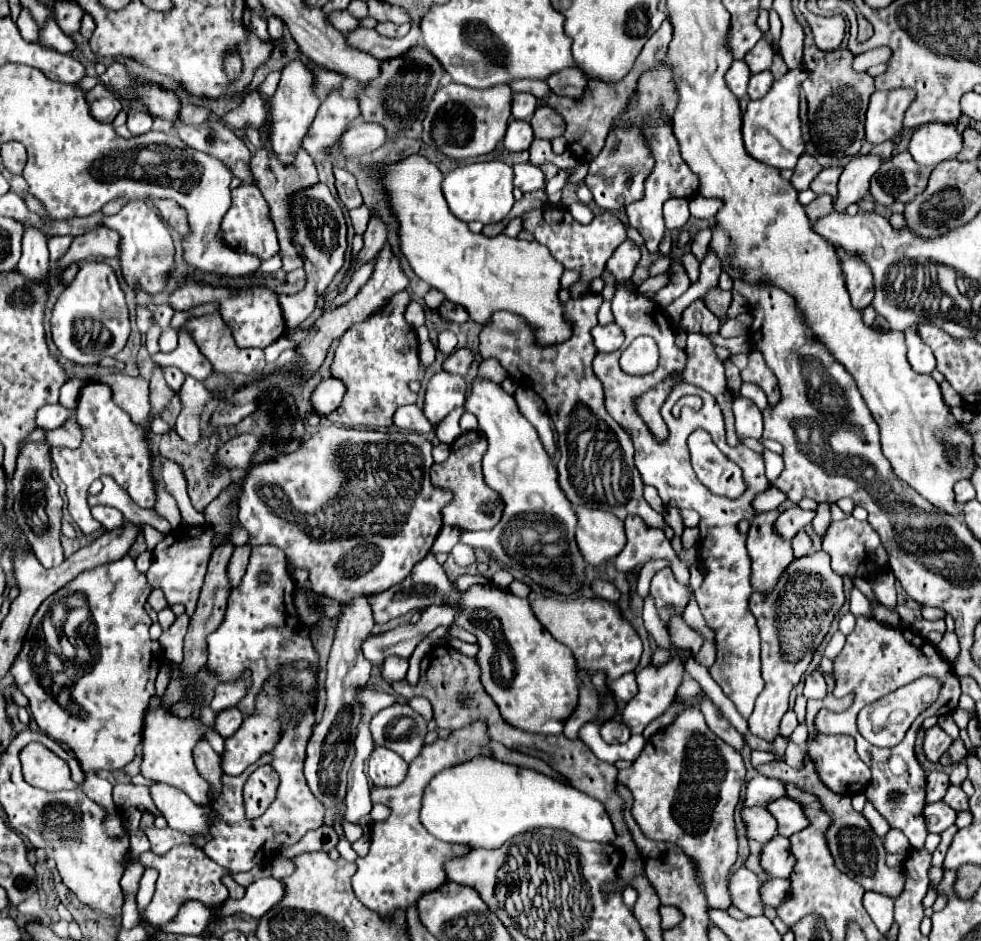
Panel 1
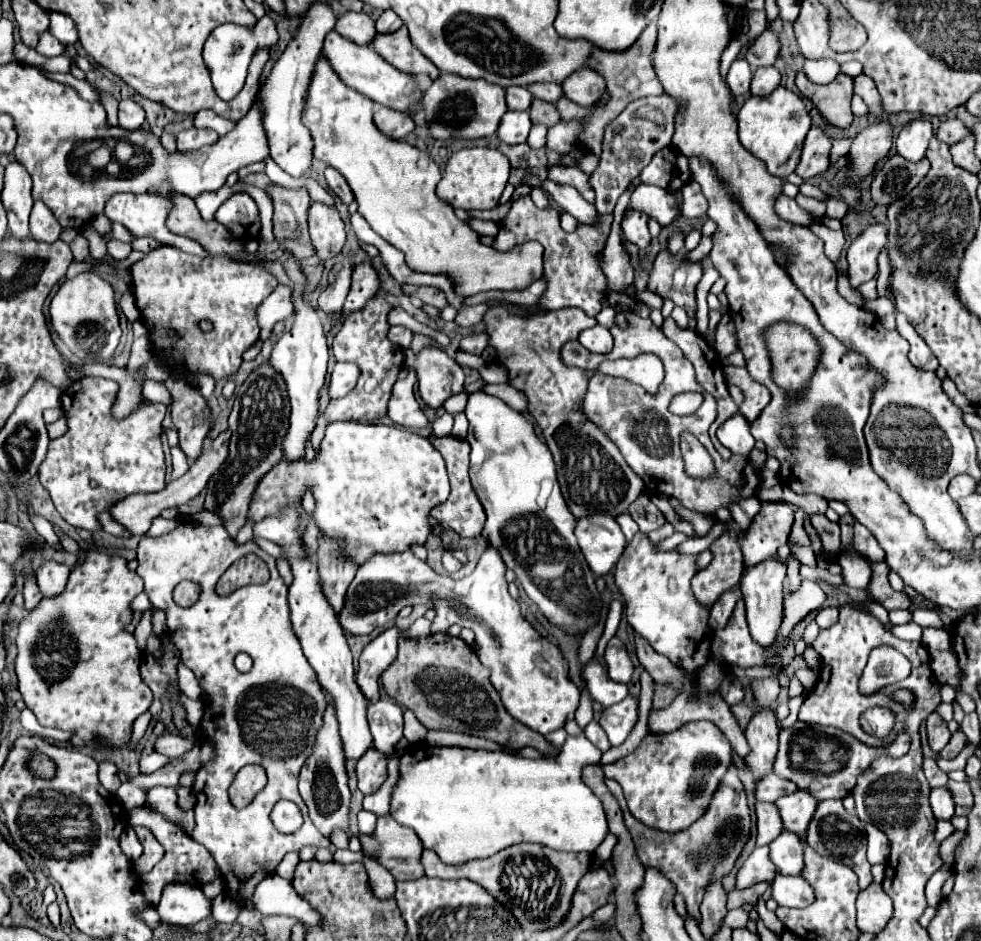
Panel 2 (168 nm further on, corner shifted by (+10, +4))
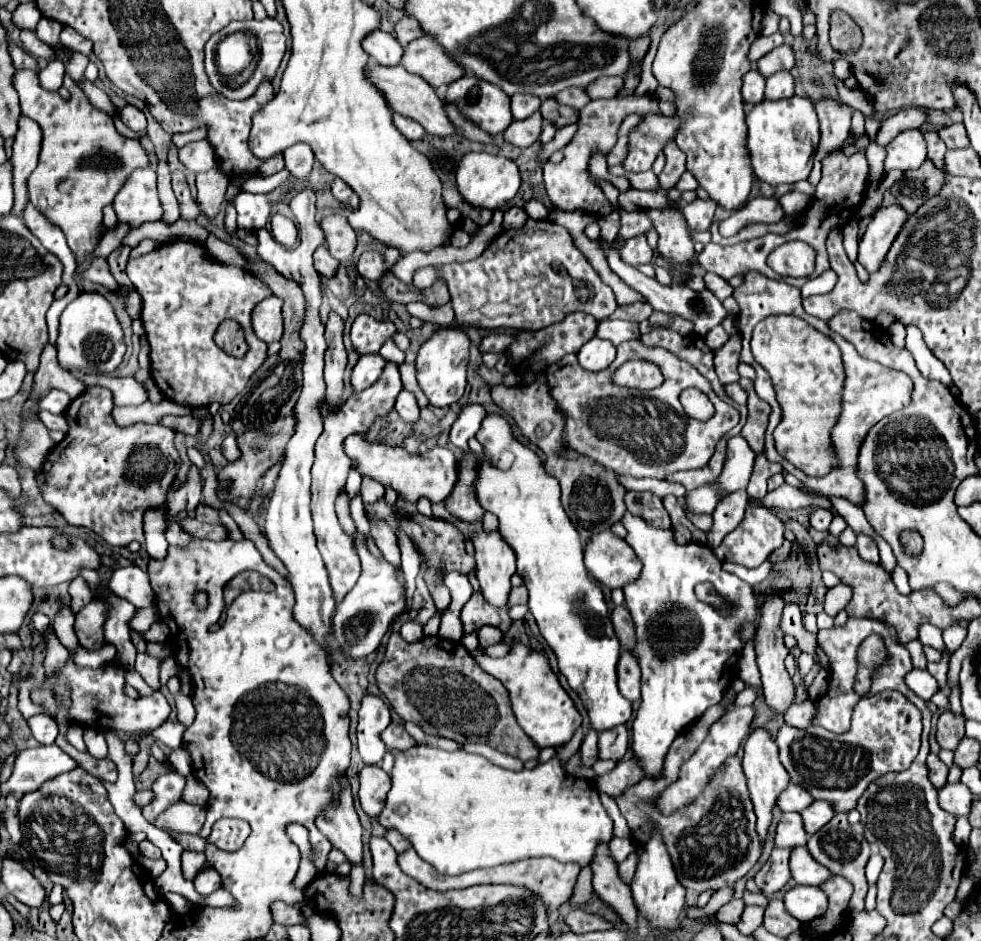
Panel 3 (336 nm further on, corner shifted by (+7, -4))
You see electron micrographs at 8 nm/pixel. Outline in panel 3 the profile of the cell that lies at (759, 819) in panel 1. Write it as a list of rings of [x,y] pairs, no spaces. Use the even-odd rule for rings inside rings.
[[[782,813],[776,825],[774,847],[796,847],[806,843],[806,831],[798,813]]]

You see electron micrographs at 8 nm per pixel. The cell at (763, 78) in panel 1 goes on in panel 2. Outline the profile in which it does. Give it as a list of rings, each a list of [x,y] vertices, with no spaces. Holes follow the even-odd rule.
[[[759,67],[755,69],[753,81],[751,81],[751,93],[769,95],[779,85],[781,85],[781,73],[777,71],[777,67]]]

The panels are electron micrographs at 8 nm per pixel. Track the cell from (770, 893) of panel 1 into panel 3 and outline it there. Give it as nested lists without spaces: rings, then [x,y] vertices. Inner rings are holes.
[[[796,885],[794,889],[786,891],[784,907],[792,917],[796,917],[802,923],[808,923],[816,917],[822,917],[822,913],[826,913],[828,899],[818,887]]]

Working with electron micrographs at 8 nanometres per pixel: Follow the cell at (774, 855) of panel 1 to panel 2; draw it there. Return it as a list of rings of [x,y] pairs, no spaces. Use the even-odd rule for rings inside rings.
[[[783,831],[771,845],[771,861],[775,863],[777,871],[783,875],[801,875],[803,871],[803,843],[801,837]]]

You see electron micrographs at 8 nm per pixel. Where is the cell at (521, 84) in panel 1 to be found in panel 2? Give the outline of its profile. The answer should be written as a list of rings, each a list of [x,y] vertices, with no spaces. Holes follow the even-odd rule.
[[[533,83],[527,89],[533,93],[533,97],[549,101],[549,103],[555,103],[563,97],[563,89],[559,83]]]

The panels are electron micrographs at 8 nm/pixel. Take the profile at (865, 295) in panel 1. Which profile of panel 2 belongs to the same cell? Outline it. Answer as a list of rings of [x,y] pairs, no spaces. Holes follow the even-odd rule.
[[[871,223],[849,247],[849,283],[851,287],[859,287],[869,281],[877,273],[877,257],[883,245],[887,243],[887,225]]]

